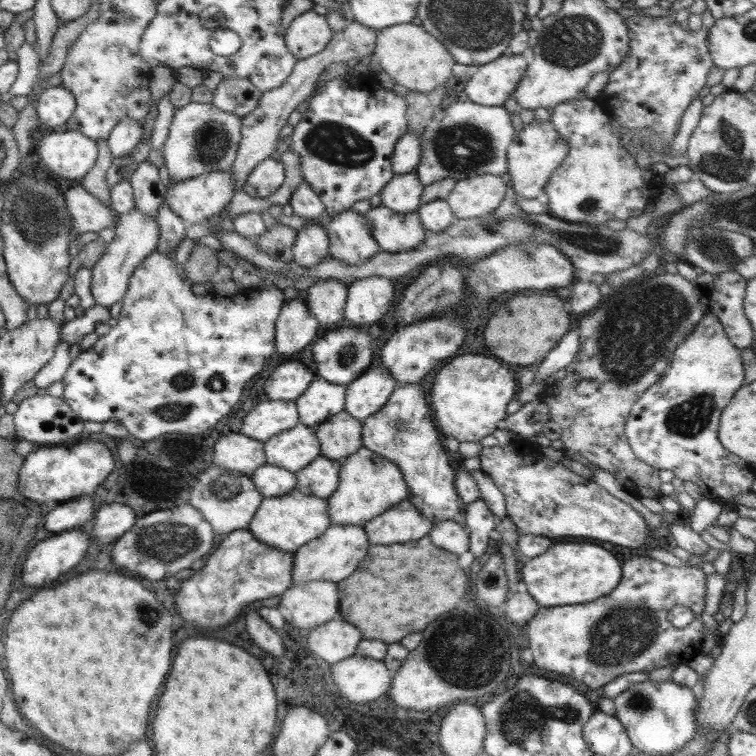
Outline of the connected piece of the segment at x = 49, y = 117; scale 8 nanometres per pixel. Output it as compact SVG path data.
M48 86L36 100L38 121L62 129L76 108L74 95L62 86Z

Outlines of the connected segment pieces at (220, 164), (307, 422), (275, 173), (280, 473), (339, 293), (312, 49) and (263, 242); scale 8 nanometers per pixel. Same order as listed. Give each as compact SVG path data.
M191 101L175 109L168 138L162 148L169 178L182 182L216 170L228 172L236 158L241 138L241 117L224 112L211 102Z
M322 376L316 377L295 400L299 423L310 429L316 429L334 414L342 412L345 405L346 386L332 384Z
M278 156L265 158L248 176L242 190L256 198L268 197L284 182L284 164Z
M272 464L259 466L251 474L251 478L256 490L264 497L284 496L295 490L298 481L296 473Z
M324 279L318 280L316 284L310 286L307 289L308 296L304 301L307 310L316 318L320 329L327 330L328 328L334 328L338 326L338 322L345 323L345 305L347 294L347 286L336 279Z
M311 10L290 22L284 40L290 54L297 59L303 59L324 50L333 33L325 16Z
M275 223L255 239L255 244L266 254L270 254L282 262L291 262L293 260L292 247L296 237L297 231L295 229L289 225Z

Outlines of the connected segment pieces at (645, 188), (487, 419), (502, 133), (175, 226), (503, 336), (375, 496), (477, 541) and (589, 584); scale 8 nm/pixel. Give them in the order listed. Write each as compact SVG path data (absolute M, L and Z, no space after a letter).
M574 99L557 104L551 111L550 122L556 132L566 140L568 155L560 166L550 175L544 199L549 203L549 212L571 223L588 223L589 225L606 224L608 220L628 220L649 210L657 201L662 188L666 185L662 175L655 168L644 169L636 164L632 156L620 143L620 136L612 132L610 118L595 99Z
M462 354L437 373L430 390L430 406L442 434L460 442L480 442L501 426L507 416L506 407L516 394L512 370L496 362L496 358Z
M470 100L446 105L420 136L421 161L414 173L423 187L445 178L457 181L481 174L502 175L508 172L507 152L515 132L504 106L484 106Z
M165 197L162 200L162 204L160 204L156 222L158 222L160 228L157 251L171 256L177 245L186 238L186 226L190 224L190 222L184 222L180 216L176 216L176 214L172 212L172 210L170 210L170 204L166 202Z
M523 294L510 298L502 306L498 306L496 312L490 316L484 340L486 346L494 356L502 358L504 363L517 364L520 367L527 367L530 364L539 363L544 360L563 338L566 332L570 331L570 313L566 310L566 302L554 296L524 296Z
M362 447L342 460L339 478L340 482L334 494L326 499L328 518L334 526L356 524L363 527L369 520L400 504L408 496L408 486L398 466L368 448Z
M480 498L468 503L465 518L465 528L469 536L469 550L472 550L475 558L480 557L486 552L490 532L497 526L498 521L494 518L494 513L490 511L486 502Z
M566 542L566 544L552 544L544 554L532 558L522 568L522 578L528 587L528 593L540 606L564 606L564 604L578 604L590 602L612 592L620 583L620 562L602 546L584 542Z

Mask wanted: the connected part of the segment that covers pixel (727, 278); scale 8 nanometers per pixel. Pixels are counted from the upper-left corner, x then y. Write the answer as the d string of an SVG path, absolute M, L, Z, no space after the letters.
M734 270L714 275L699 271L698 279L692 281L692 284L699 293L700 304L705 306L705 312L716 316L722 323L729 342L738 350L749 349L754 343L755 336L743 310L747 279Z

